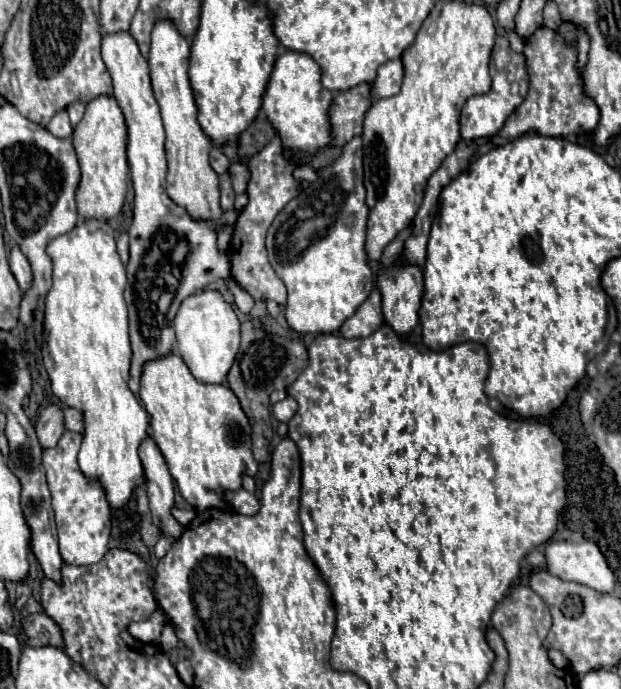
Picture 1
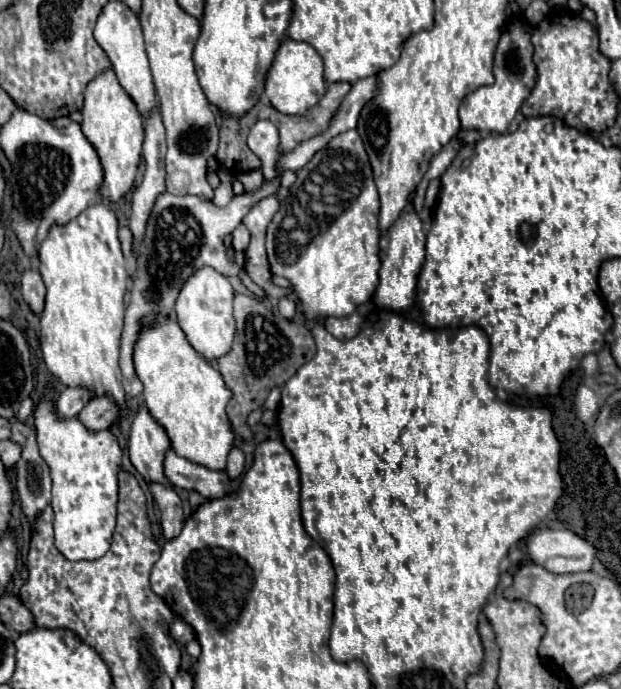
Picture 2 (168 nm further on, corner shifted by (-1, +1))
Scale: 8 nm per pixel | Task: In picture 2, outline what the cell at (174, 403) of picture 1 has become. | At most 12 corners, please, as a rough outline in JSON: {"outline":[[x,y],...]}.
{"outline":[[173,316],[141,318],[135,372],[173,450],[225,470],[231,392]]}

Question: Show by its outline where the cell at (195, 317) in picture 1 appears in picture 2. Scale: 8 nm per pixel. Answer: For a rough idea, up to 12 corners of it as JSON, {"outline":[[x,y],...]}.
{"outline":[[211,266],[175,302],[177,322],[207,360],[235,336],[233,288]]}

